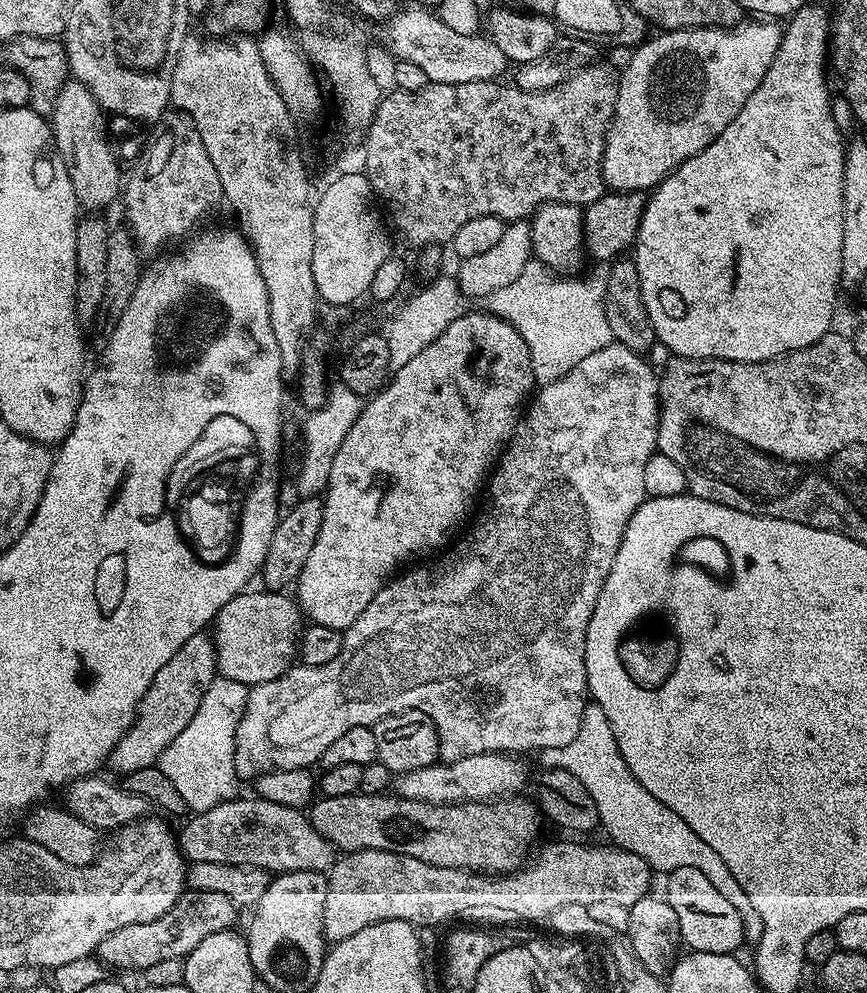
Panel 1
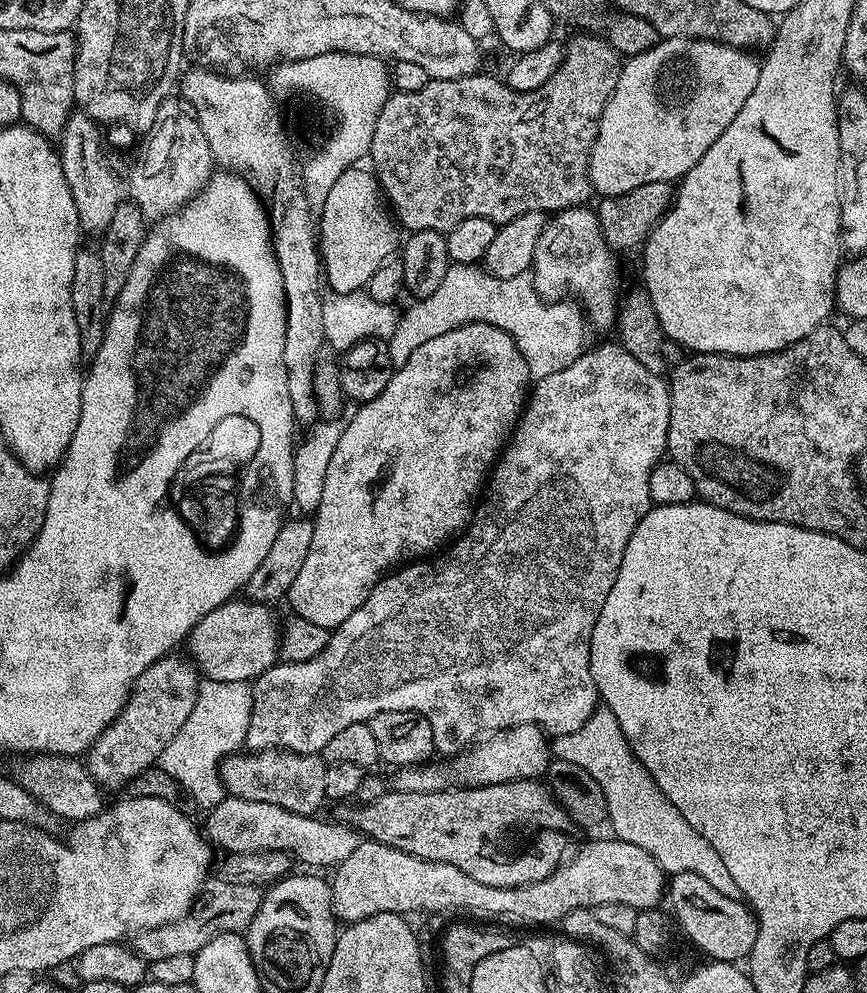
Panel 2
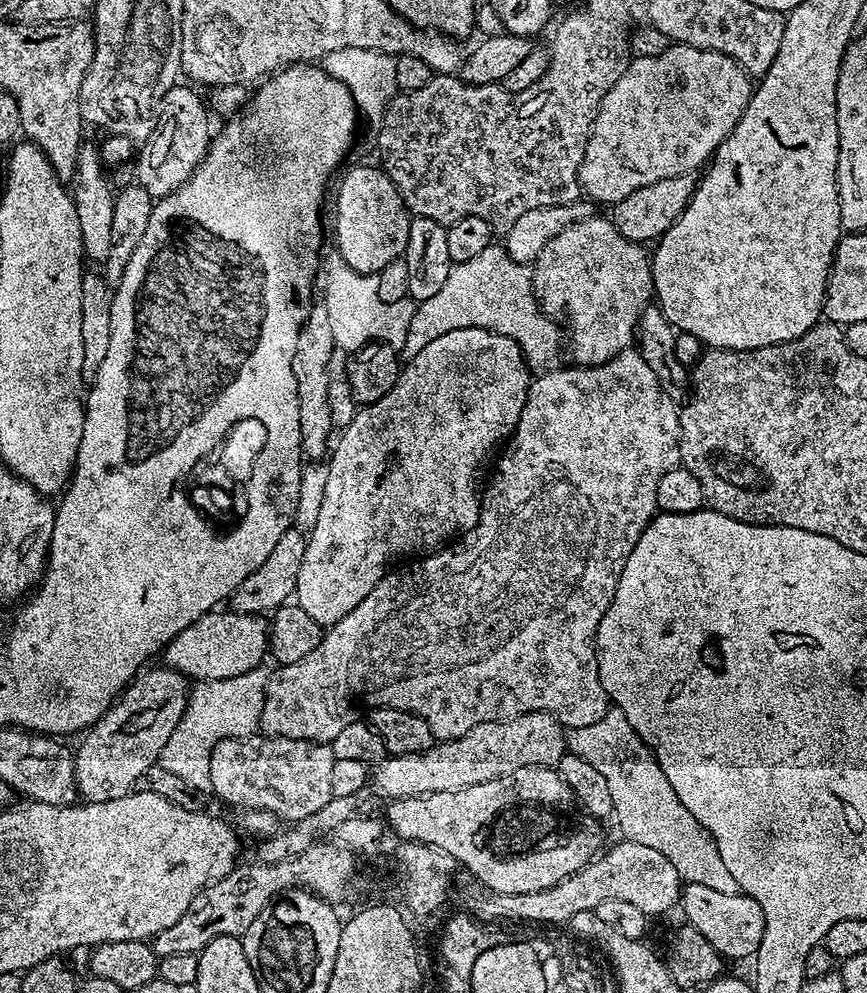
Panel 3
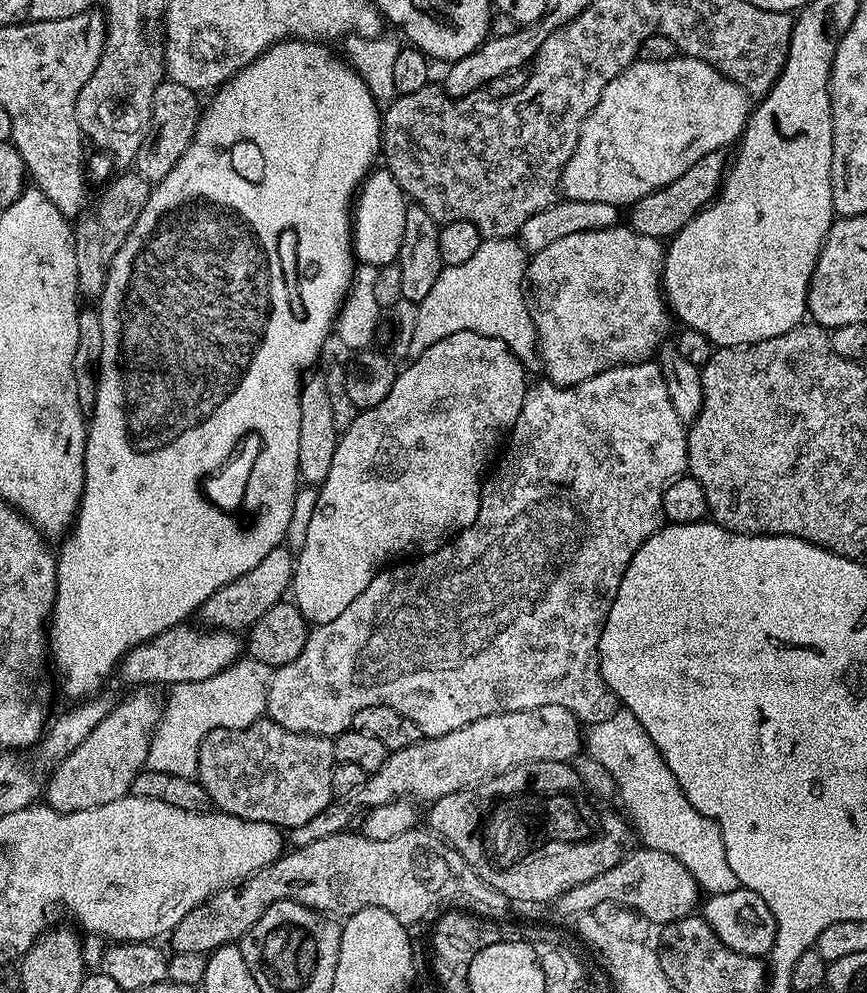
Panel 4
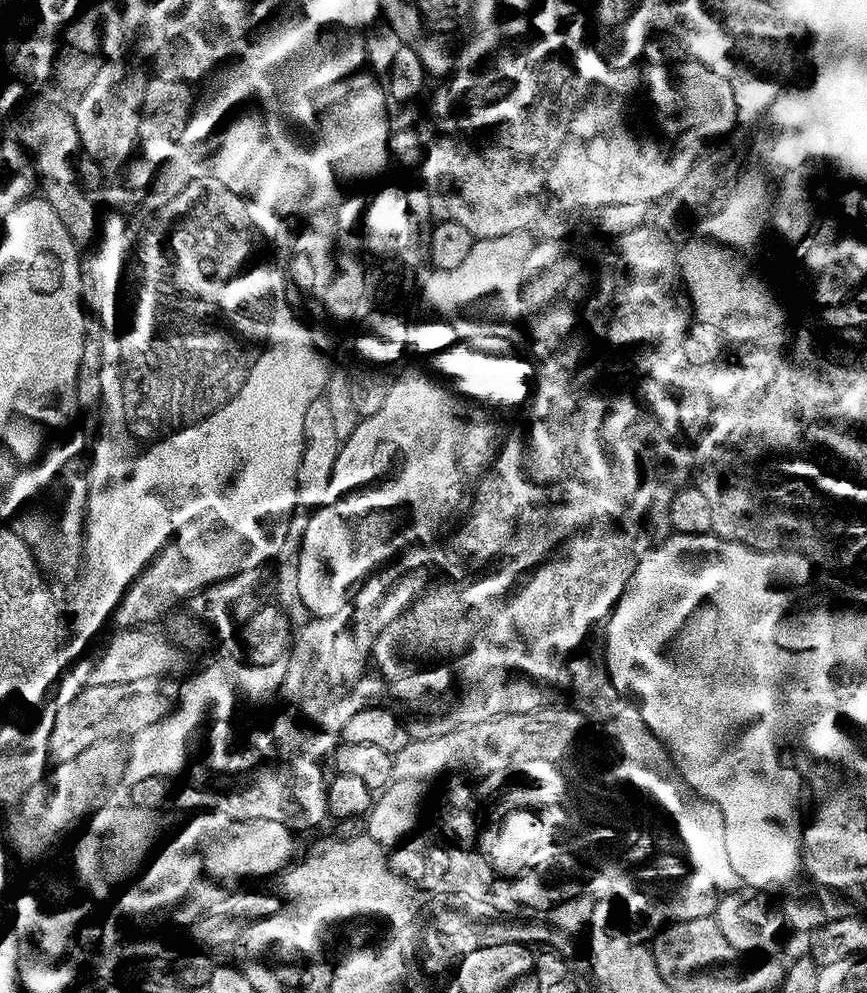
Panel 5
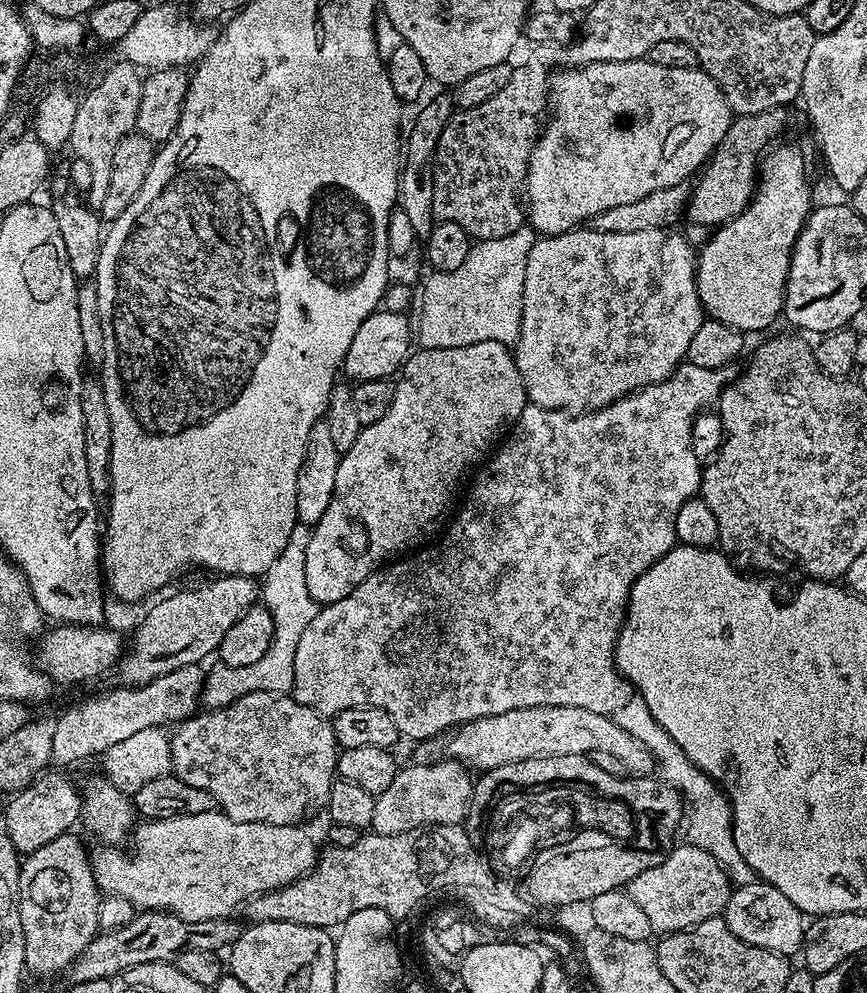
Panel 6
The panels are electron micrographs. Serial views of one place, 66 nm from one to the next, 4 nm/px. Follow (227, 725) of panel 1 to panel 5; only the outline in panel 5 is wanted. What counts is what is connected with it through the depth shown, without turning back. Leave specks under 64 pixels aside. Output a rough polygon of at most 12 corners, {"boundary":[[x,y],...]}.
{"boundary":[[283,659],[208,664],[127,745],[124,780],[179,777],[188,739],[276,696]]}

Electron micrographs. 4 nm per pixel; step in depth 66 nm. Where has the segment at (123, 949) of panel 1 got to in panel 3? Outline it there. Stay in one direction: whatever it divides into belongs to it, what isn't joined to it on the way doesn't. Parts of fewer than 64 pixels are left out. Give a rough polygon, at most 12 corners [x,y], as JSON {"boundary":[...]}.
{"boundary":[[288,861],[207,884],[150,945],[199,953],[239,936],[292,888]]}

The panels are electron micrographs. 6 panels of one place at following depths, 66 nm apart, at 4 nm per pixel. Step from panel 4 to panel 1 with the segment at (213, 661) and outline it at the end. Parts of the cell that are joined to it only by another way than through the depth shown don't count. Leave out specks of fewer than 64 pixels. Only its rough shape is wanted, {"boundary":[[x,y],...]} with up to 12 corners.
{"boundary":[[245,590],[214,621],[220,676],[246,685],[293,667],[300,605]]}

